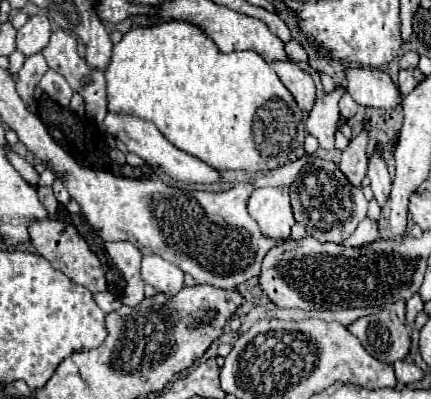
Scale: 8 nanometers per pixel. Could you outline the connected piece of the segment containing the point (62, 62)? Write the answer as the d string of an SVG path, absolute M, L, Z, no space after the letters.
M63 30L53 32L49 44L41 50L41 54L45 56L49 68L55 70L55 72L59 72L61 76L65 76L65 80L69 82L69 86L71 86L75 92L79 92L79 94L83 96L85 108L87 108L87 116L89 116L91 120L95 120L97 124L101 124L103 118L105 118L105 114L107 114L105 76L103 76L103 72L89 68L87 62L77 54L77 40L75 40L75 36L73 36L73 34L67 34L67 32L63 32Z

